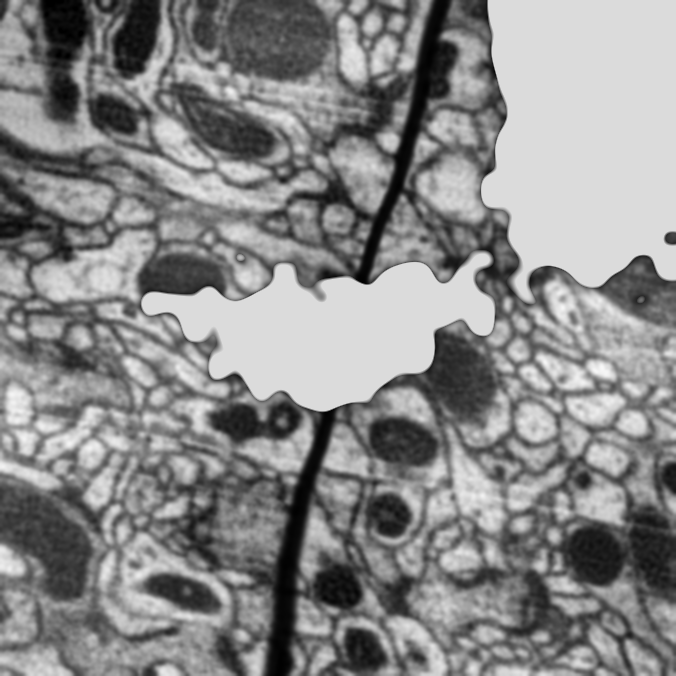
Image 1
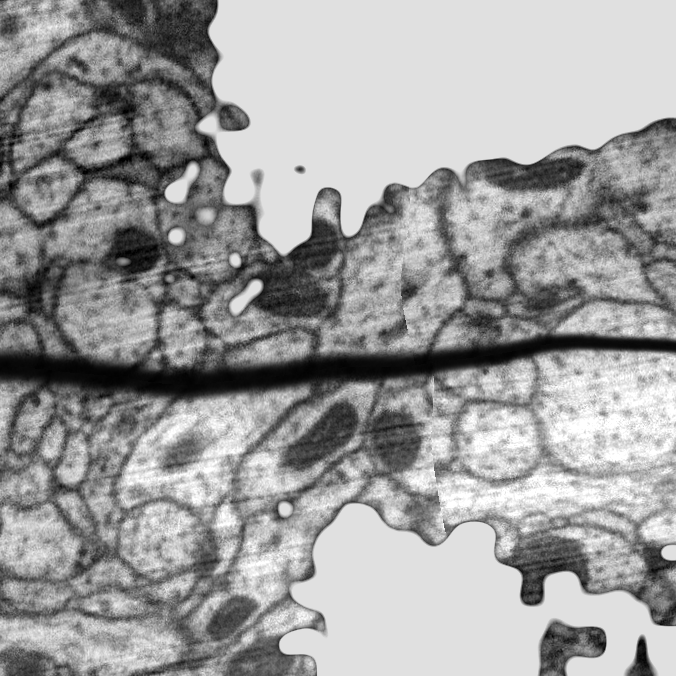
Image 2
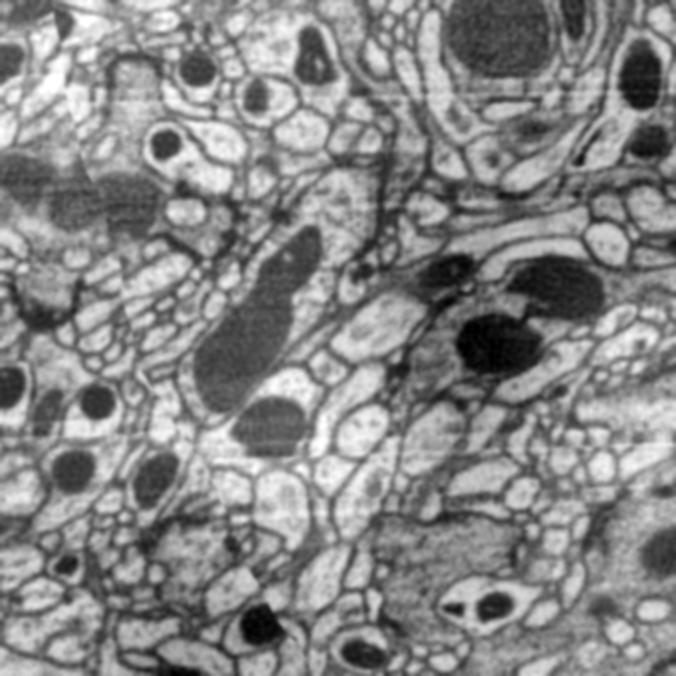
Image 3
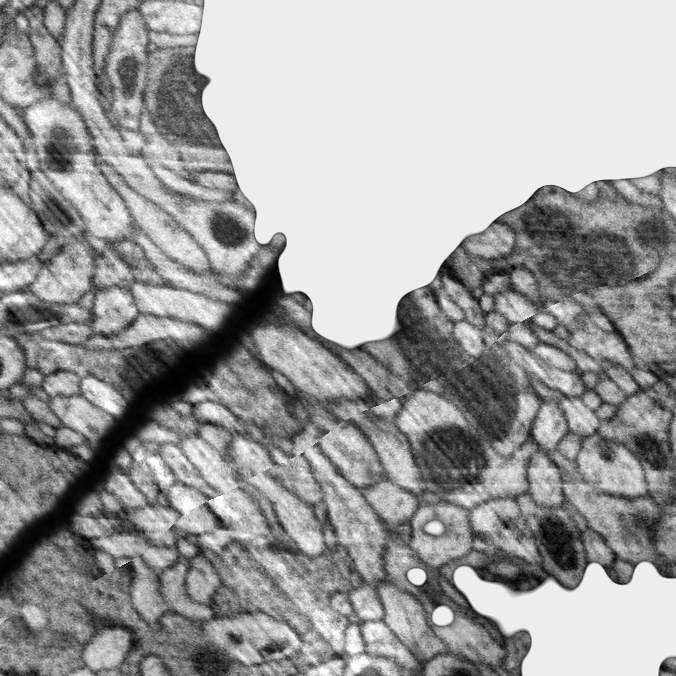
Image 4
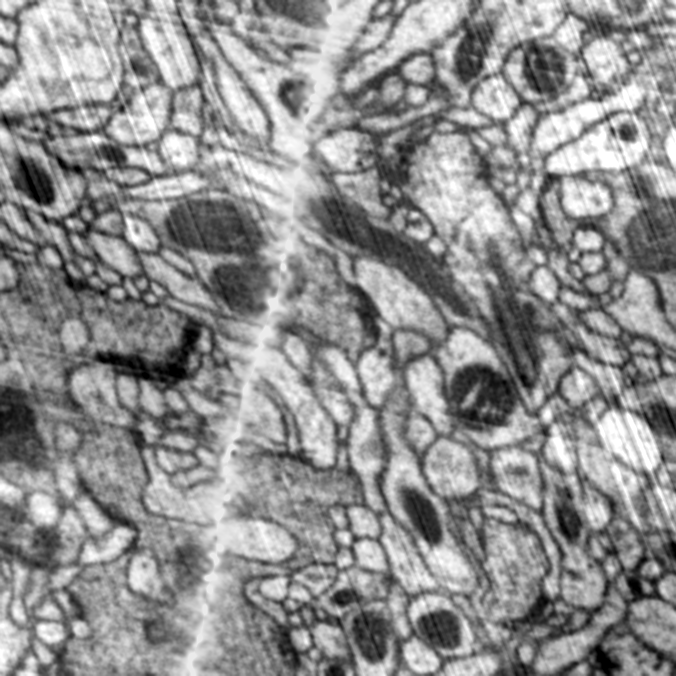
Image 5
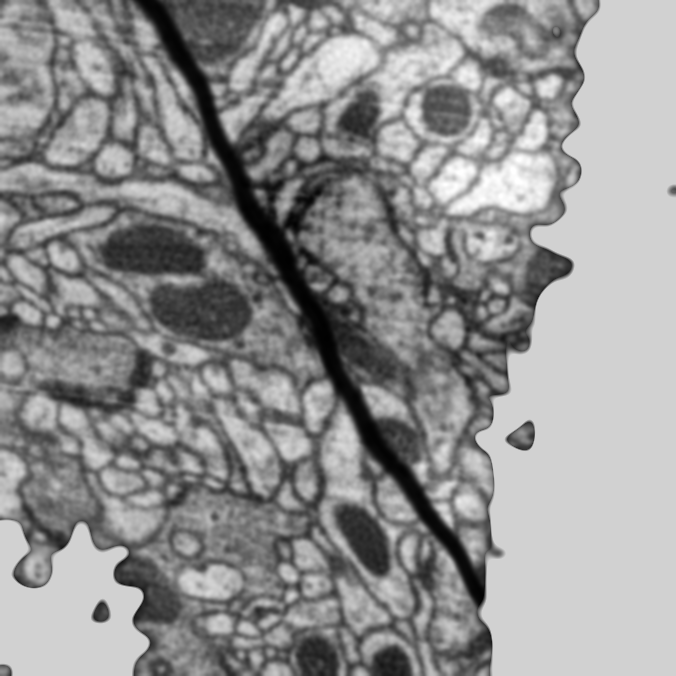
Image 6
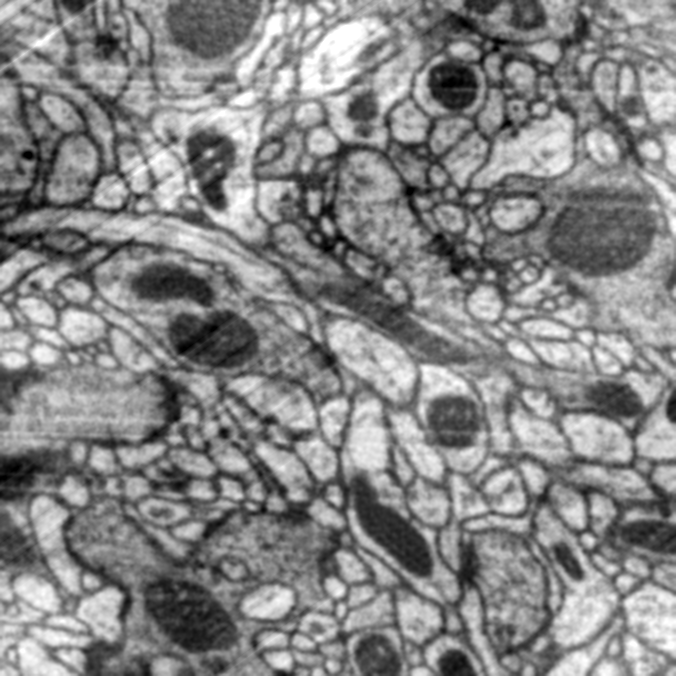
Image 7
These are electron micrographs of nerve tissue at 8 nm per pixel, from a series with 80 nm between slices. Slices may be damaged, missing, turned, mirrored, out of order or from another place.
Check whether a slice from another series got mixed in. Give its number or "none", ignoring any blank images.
2

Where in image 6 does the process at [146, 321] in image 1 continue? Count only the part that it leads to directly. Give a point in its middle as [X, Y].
[63, 256]

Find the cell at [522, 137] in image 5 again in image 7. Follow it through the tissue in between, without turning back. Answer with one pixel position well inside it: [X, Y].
[448, 132]

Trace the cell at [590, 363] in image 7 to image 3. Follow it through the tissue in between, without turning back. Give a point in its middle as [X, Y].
[185, 337]

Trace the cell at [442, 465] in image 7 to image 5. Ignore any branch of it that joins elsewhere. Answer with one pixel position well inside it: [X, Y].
[424, 380]

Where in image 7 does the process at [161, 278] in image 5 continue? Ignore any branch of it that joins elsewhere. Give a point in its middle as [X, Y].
[78, 326]

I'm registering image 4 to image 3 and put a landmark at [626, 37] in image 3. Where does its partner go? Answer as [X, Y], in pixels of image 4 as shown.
[73, 99]

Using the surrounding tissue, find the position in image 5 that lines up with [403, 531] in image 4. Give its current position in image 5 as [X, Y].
[413, 458]

